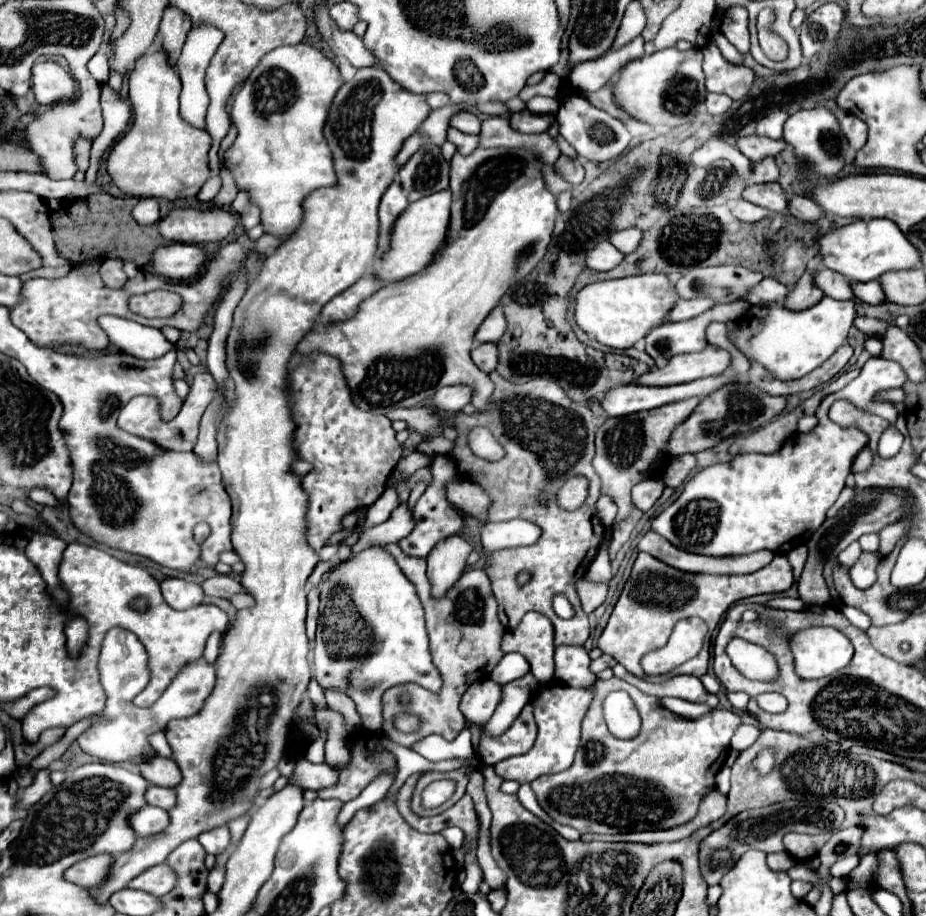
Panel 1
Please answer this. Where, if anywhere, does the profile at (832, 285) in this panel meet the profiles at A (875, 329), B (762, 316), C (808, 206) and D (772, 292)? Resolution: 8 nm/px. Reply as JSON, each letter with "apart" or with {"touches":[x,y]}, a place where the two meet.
{"A":"apart","B":{"touches":[839,299]},"C":"apart","D":"apart"}

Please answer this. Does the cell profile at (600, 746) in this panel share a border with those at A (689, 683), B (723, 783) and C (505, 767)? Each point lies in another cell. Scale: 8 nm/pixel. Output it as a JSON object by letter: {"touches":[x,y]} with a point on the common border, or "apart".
{"A":{"touches":[647,694]},"B":{"touches":[715,776]},"C":{"touches":[577,747]}}

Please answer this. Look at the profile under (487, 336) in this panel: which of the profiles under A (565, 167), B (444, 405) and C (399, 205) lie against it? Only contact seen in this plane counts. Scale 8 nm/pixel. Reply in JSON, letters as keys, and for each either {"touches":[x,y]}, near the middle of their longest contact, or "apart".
{"A":"apart","B":"apart","C":"apart"}

